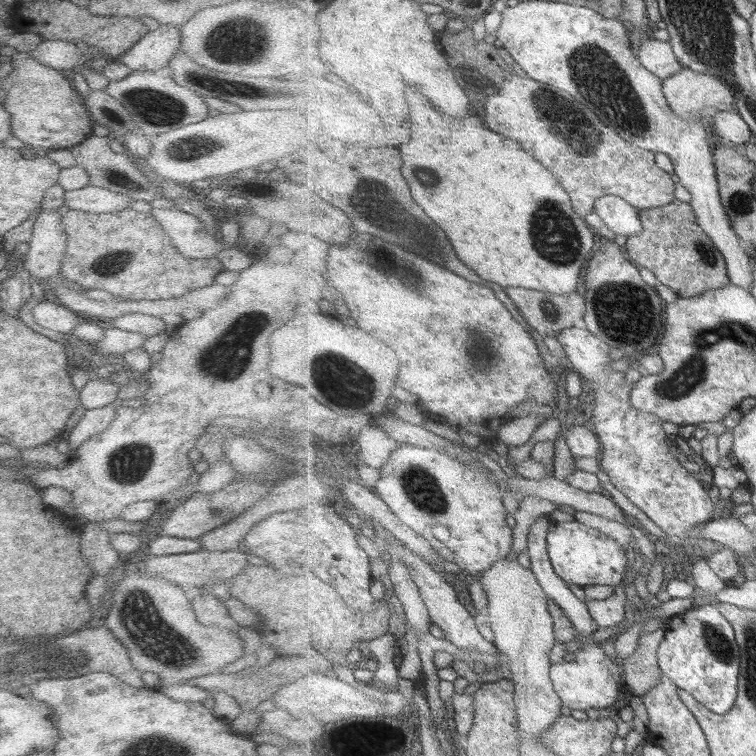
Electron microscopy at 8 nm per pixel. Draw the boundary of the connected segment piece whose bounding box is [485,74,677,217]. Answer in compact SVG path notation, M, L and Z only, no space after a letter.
M509 74L505 77L505 82L498 93L489 95L485 99L485 113L489 129L495 128L495 132L499 134L519 140L531 156L535 156L547 168L551 168L551 172L557 176L563 188L571 192L570 198L575 212L582 217L594 212L595 203L605 195L623 197L629 204L640 210L659 208L675 200L677 186L669 173L657 166L656 153L627 142L615 129L601 122L595 116L594 109L591 110L585 104L579 104L569 92L555 85Z

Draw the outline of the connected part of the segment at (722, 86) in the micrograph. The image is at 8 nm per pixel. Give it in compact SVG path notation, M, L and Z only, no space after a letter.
M689 67L663 81L663 92L671 109L683 119L699 120L701 110L735 103L735 91L721 77L695 74Z

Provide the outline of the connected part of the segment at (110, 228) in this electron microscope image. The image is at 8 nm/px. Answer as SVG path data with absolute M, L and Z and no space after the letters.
M69 209L61 224L66 236L60 274L83 289L104 290L121 300L179 299L193 289L210 286L223 268L215 257L188 259L173 248L161 225L150 214L101 213Z

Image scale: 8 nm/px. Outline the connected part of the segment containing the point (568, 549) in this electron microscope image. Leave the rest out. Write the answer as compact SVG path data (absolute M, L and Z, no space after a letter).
M574 521L554 522L547 535L550 558L555 571L567 584L580 587L602 584L617 586L621 584L629 572L627 550L619 541L599 531L595 527Z

